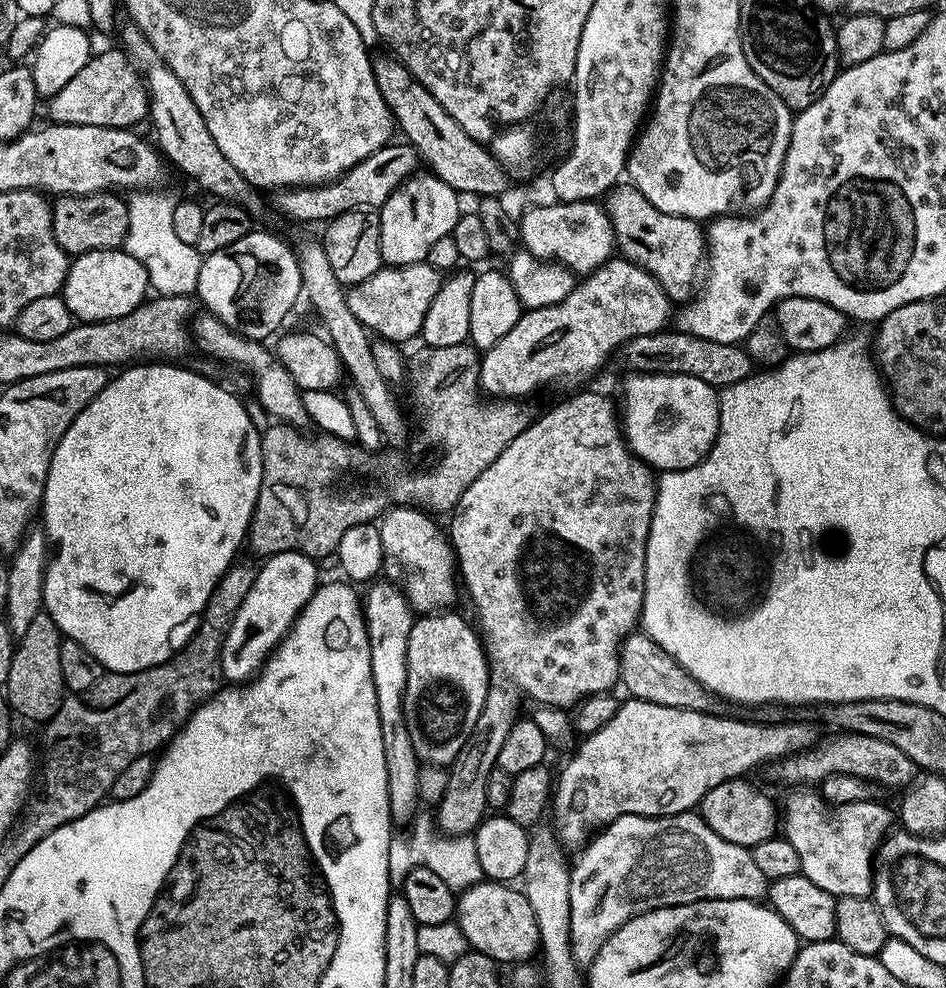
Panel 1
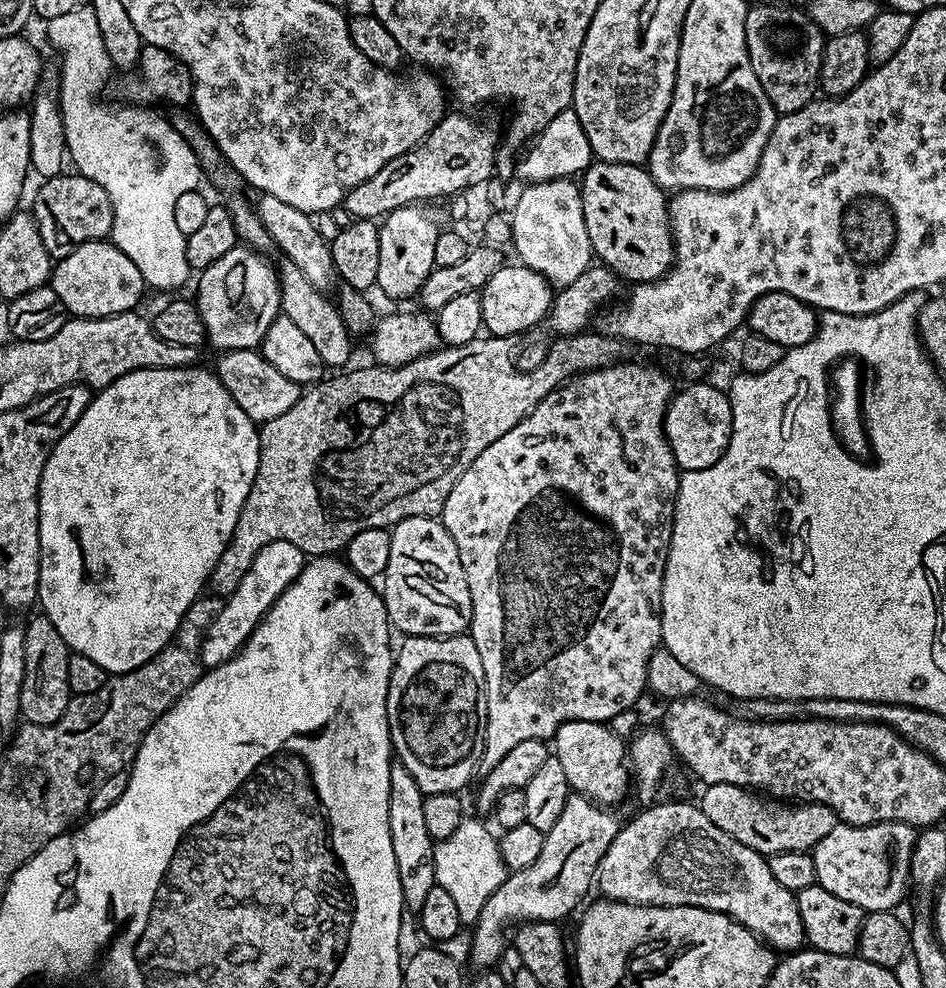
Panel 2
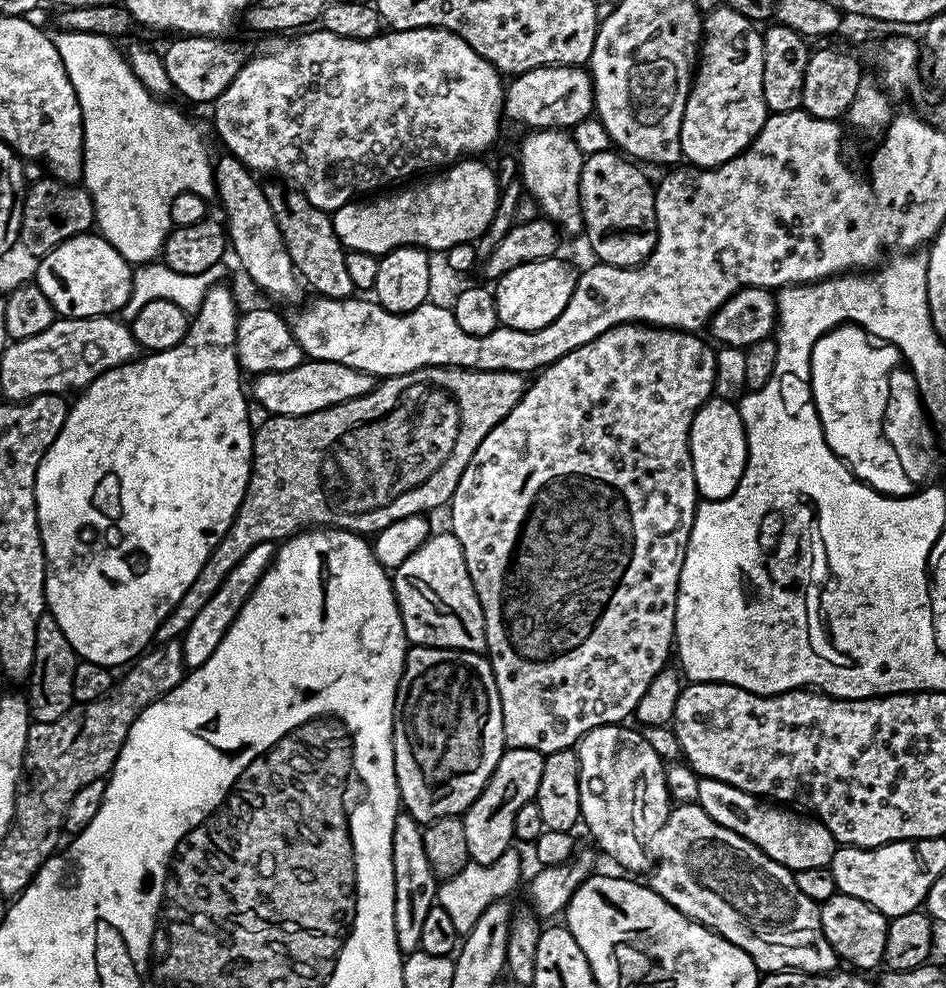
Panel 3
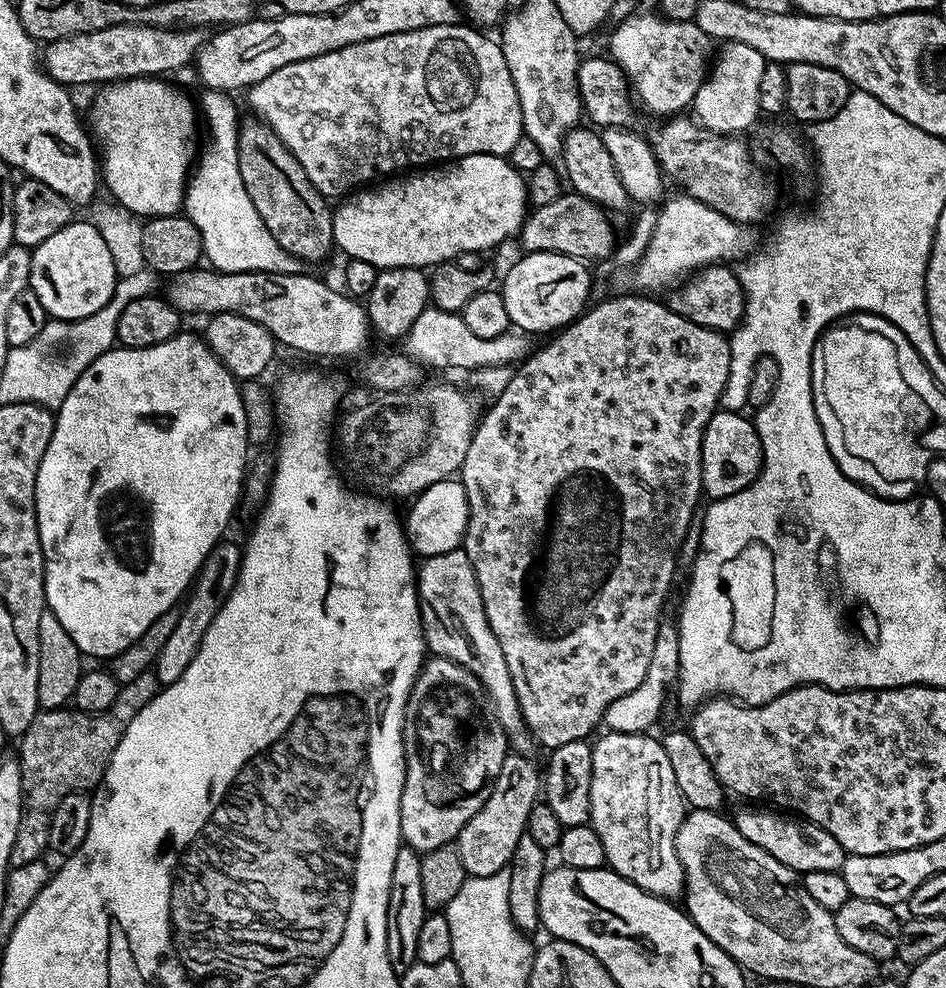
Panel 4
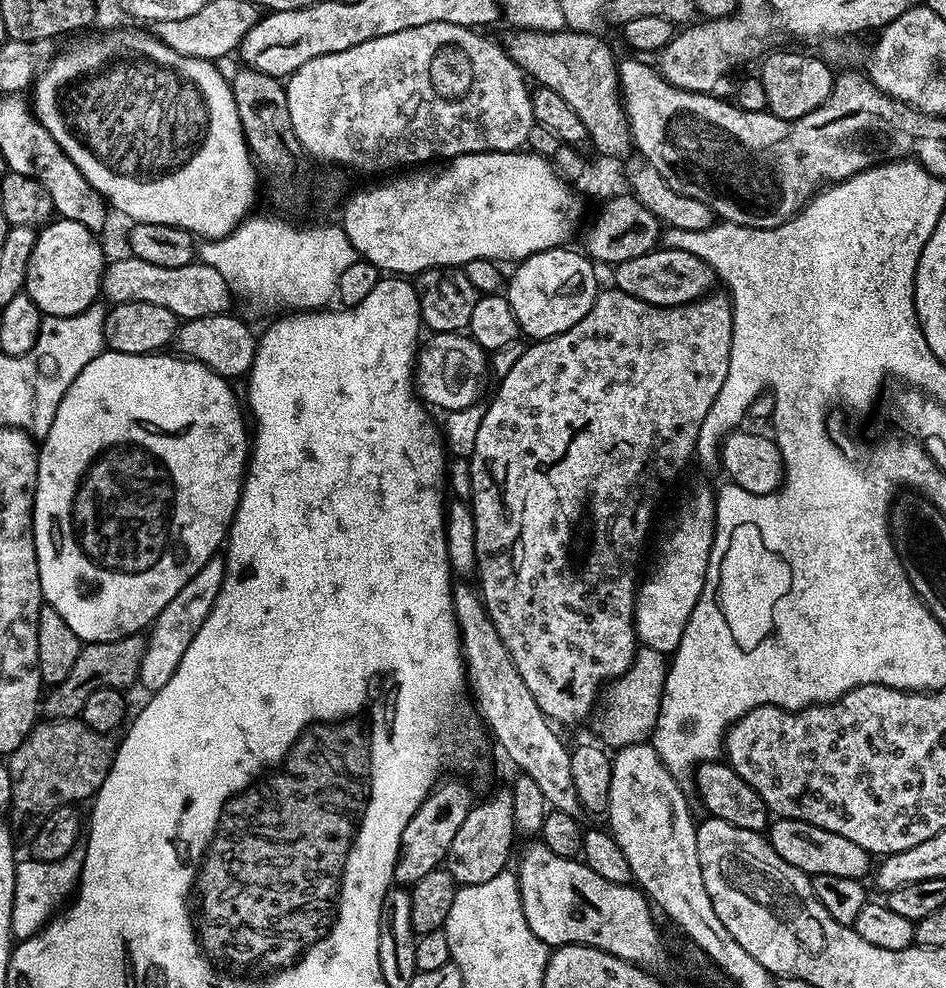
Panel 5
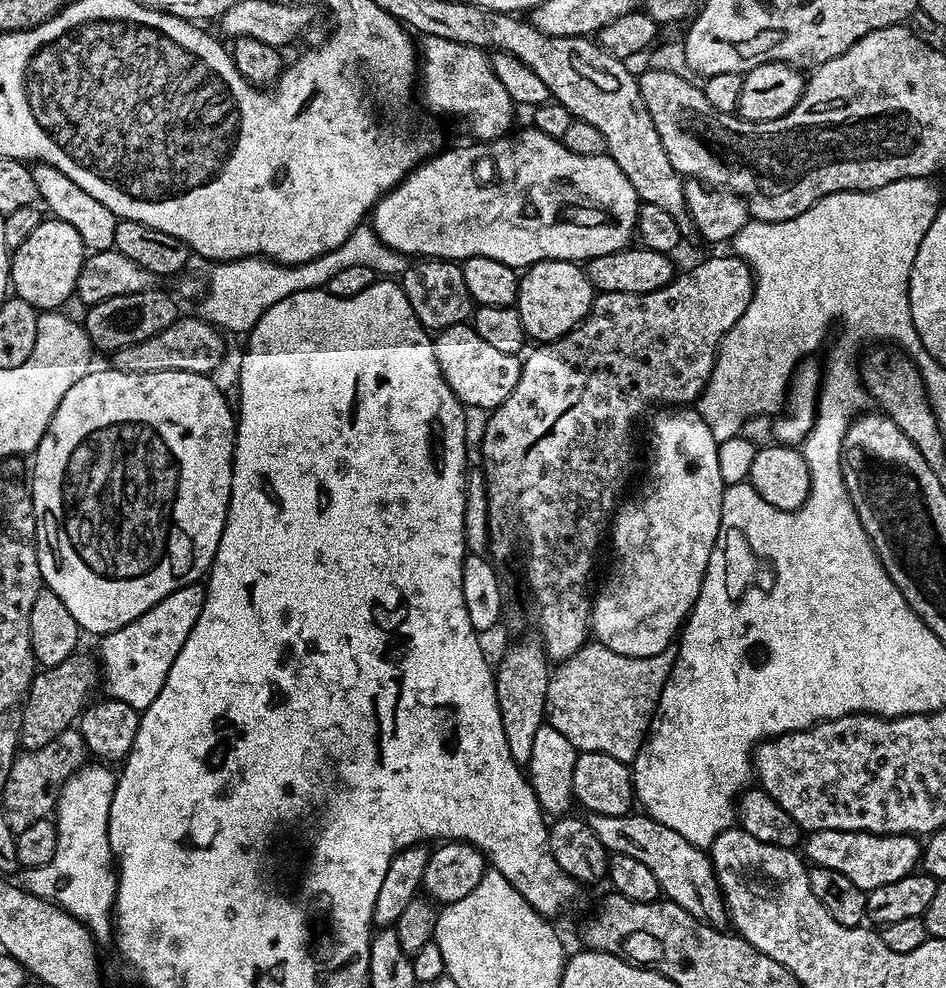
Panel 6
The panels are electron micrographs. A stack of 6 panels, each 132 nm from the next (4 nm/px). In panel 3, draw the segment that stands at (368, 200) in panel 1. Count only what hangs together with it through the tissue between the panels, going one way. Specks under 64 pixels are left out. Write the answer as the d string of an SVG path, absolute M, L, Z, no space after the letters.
M554 64L526 70L507 81L502 112L516 124L529 124L532 130L571 130L580 120L593 115L592 77L583 67Z

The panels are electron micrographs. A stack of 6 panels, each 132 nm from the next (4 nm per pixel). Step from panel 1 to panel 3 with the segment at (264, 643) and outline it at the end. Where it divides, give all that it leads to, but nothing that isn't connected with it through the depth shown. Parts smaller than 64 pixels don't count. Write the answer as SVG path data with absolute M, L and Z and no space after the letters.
M275 543L254 546L254 550L250 550L250 554L246 554L246 558L242 558L242 562L238 562L238 566L234 566L234 570L230 570L230 574L226 574L226 582L222 582L222 586L218 586L218 594L214 594L214 598L210 598L210 602L206 602L206 606L202 606L202 611L195 616L194 622L190 622L190 626L184 631L180 640L185 669L191 670L202 666L202 662L206 662L206 658L210 658L210 654L214 654L214 650L218 650L218 642L222 642L230 622L234 622L238 610L242 610L246 598L250 598L254 586L272 563L276 550Z

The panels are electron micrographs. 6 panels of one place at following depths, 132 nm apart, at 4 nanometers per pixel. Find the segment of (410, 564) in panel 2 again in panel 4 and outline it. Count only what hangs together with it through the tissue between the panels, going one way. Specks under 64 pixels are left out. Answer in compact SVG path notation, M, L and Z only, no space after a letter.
M455 548L450 550L450 554L427 557L418 568L416 596L420 599L420 621L424 627L424 643L427 651L432 656L441 656L450 662L458 662L458 666L470 670L470 674L474 674L478 678L478 682L484 684L484 689L488 692L488 701L492 703L496 720L502 726L509 745L517 753L531 753L534 741L528 729L525 728L524 721L520 718L520 707L516 701L514 682L510 678L510 666L506 666L506 654L502 654L502 646L498 646L498 638L494 634L494 630L490 630L490 622L486 618L486 610L482 606L480 585L476 582L474 566L467 554L460 548Z

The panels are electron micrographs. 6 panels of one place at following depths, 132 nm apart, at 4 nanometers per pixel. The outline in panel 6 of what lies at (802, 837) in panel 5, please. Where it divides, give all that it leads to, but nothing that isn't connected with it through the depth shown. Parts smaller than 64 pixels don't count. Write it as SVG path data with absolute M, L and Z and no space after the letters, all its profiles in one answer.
M818 830L807 833L803 841L803 855L817 868L838 870L846 874L854 886L864 892L873 892L878 886L887 886L917 871L922 860L922 844L915 835L879 836L873 832L847 832L846 830Z

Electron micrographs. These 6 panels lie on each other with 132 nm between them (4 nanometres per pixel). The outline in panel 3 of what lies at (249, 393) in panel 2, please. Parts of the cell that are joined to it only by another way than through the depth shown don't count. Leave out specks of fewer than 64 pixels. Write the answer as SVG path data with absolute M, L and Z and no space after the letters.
M305 359L304 363L285 372L262 372L250 384L250 396L257 400L268 416L305 416L318 410L326 410L335 404L358 398L375 388L377 377L342 366L338 362Z

